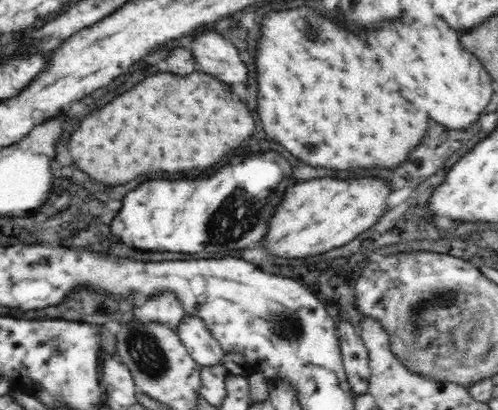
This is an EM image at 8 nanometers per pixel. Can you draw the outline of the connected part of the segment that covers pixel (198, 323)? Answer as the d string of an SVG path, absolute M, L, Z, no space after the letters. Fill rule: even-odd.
M184 315L176 333L192 359L201 366L210 367L224 359L225 351L199 317Z

